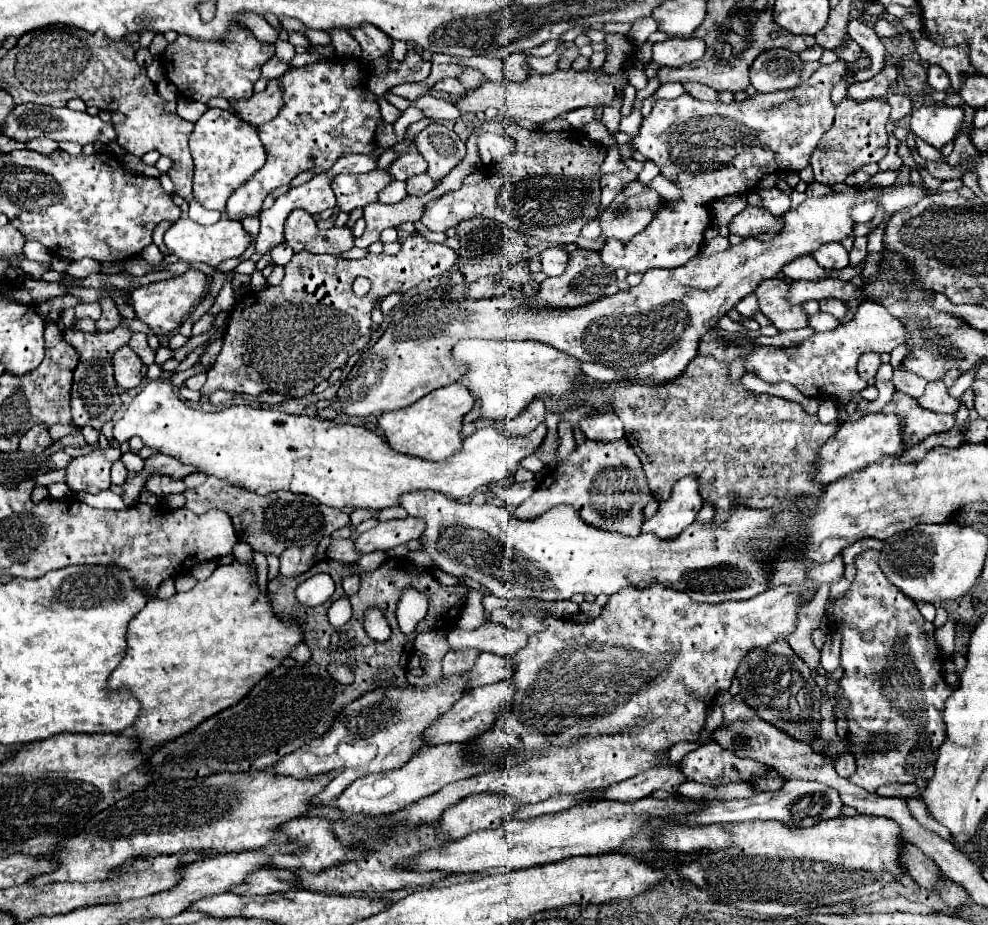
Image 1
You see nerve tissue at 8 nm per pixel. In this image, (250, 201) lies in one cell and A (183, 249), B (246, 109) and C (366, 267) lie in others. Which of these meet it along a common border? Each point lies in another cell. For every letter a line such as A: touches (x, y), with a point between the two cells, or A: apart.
A: touches (231, 218)
B: touches (280, 109)
C: apart

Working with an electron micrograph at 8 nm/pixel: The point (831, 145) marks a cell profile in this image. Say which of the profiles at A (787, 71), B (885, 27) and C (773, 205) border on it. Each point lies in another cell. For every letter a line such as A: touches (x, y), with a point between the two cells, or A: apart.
A: apart
B: apart
C: apart

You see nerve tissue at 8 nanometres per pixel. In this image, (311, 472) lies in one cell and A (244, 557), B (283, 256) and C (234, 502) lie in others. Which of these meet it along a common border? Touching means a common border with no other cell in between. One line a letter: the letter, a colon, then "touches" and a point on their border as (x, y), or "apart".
A: apart
B: apart
C: touches (274, 491)

